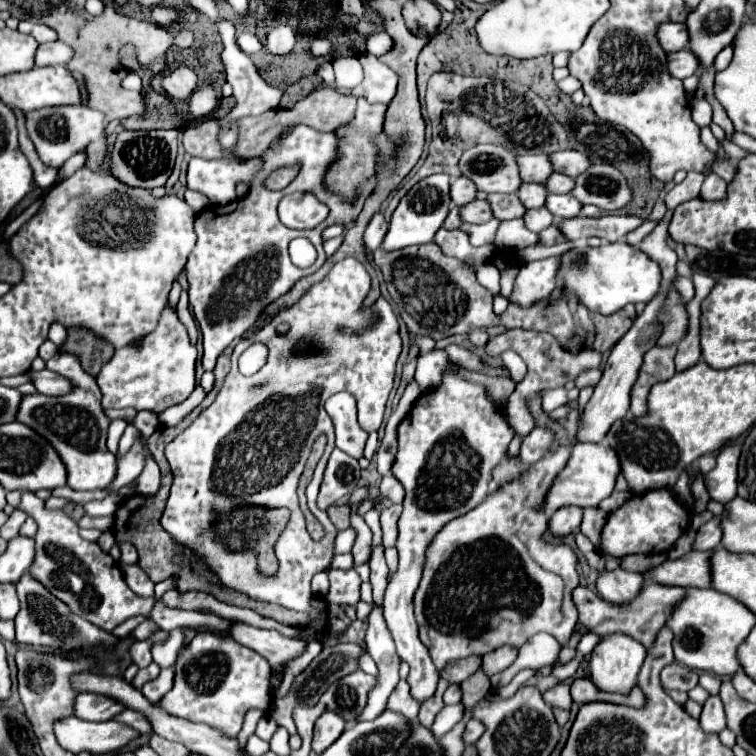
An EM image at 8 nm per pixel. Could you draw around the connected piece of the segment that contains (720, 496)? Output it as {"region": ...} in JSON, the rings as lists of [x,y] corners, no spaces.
{"region":[[[728,443],[716,453],[716,467],[704,475],[706,489],[712,499],[728,503],[736,497],[736,467],[740,457],[740,445]]]}

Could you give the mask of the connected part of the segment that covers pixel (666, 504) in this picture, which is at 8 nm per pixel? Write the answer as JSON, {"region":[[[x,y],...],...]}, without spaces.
{"region":[[[656,489],[630,497],[622,507],[608,515],[600,533],[600,549],[610,557],[624,557],[634,553],[662,553],[668,551],[676,539],[686,531],[690,511],[684,509],[668,489]]]}

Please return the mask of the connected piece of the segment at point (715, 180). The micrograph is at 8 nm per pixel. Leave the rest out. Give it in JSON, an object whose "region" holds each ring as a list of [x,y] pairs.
{"region":[[[708,175],[704,179],[704,185],[702,185],[702,191],[700,191],[700,197],[706,199],[706,201],[714,201],[714,199],[722,199],[726,195],[726,181],[720,179],[718,175]]]}

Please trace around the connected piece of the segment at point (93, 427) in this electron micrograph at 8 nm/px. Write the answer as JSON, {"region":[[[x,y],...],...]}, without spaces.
{"region":[[[60,351],[46,368],[72,381],[72,393],[64,397],[46,397],[46,395],[24,395],[20,401],[20,411],[16,413],[16,421],[32,427],[40,437],[48,439],[56,453],[60,455],[66,471],[68,471],[68,487],[72,489],[104,489],[112,483],[116,473],[116,457],[106,447],[106,431],[110,425],[104,407],[100,405],[100,389],[96,379],[88,375],[78,357],[74,353]]]}

